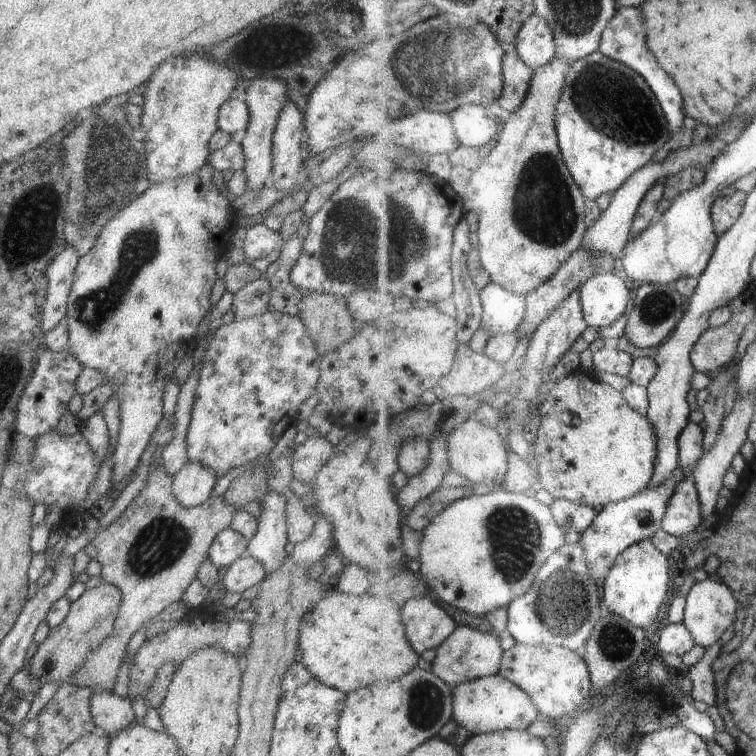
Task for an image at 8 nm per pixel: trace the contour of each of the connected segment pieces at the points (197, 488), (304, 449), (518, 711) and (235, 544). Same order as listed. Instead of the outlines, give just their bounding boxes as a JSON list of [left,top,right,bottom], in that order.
[[172,462,217,508],[291,434,334,484],[455,677,540,735],[208,528,248,567]]

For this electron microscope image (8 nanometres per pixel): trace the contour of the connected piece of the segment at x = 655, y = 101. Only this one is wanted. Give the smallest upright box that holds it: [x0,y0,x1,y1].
[557,51,674,201]

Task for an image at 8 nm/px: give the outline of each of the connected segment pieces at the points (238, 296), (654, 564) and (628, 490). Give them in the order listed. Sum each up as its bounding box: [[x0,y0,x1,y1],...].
[[232,275,271,319],[602,539,670,631],[534,368,659,510]]

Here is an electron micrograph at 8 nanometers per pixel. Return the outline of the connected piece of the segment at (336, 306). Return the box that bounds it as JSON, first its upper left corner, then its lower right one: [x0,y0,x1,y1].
[298,290,357,356]

